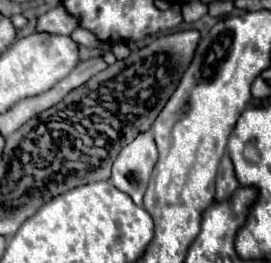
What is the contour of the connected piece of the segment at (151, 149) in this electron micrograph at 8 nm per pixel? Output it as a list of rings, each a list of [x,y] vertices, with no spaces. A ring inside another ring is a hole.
[[[150,129],[142,131],[114,159],[110,183],[116,189],[130,195],[136,205],[142,205],[142,195],[148,187],[156,161],[158,161],[158,149],[152,131]]]

